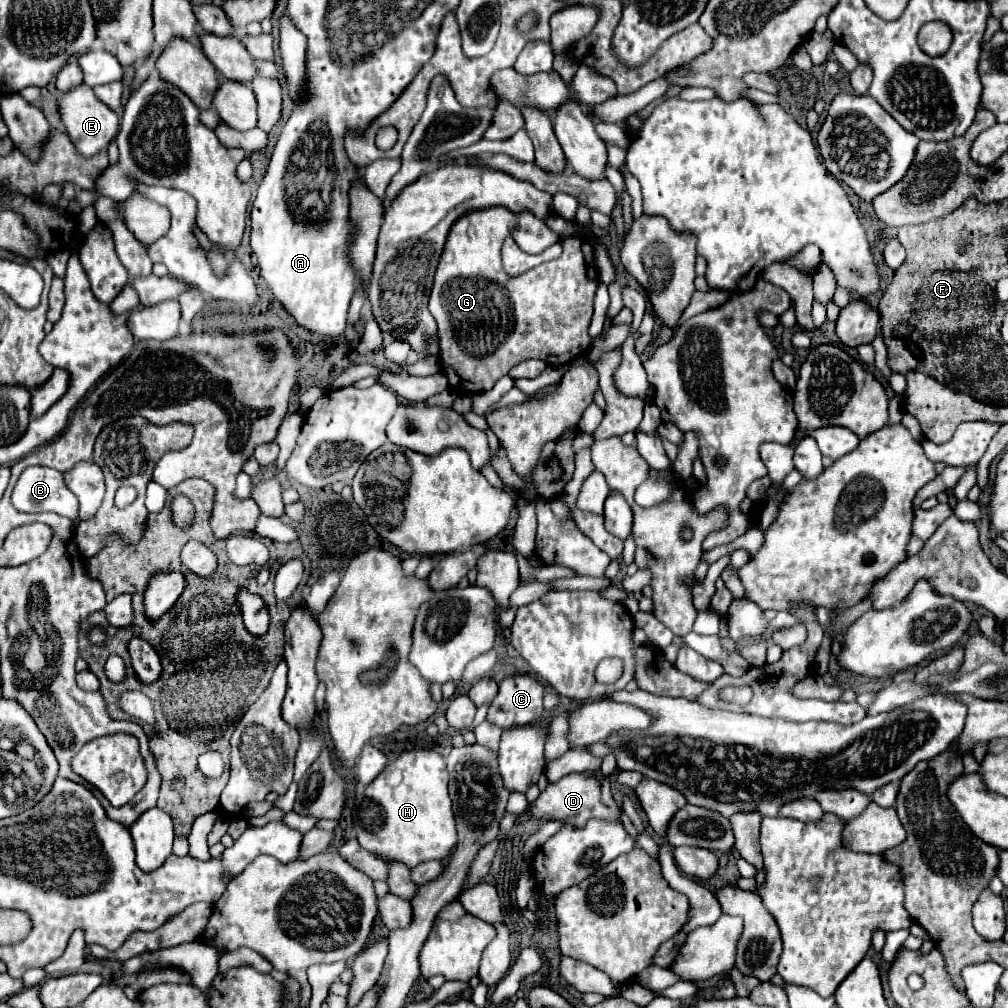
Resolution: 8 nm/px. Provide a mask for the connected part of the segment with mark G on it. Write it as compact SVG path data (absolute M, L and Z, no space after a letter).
M484 208L480 212L466 212L452 224L444 244L444 256L440 256L440 264L434 276L428 308L438 322L440 364L448 376L448 384L454 390L464 390L468 394L490 390L500 376L508 374L524 360L542 358L550 362L570 362L568 356L572 352L582 354L584 346L588 348L588 326L594 312L592 298L598 284L598 274L592 264L588 242L582 238L566 238L560 258L512 278L502 270L500 262L500 246L506 234L510 234L522 250L532 252L542 252L546 246L556 242L556 234L552 234L540 218L532 216L532 212L516 214L508 208Z

